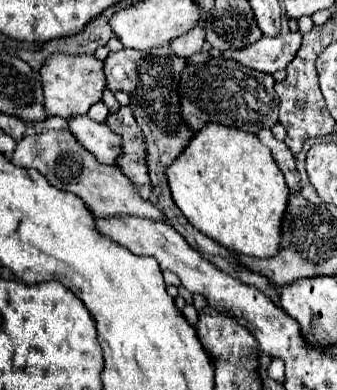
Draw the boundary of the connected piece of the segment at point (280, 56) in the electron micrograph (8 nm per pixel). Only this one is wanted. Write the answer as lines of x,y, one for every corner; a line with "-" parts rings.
301,33
261,37
257,43
247,45
245,49
223,51
223,57
235,59
245,67
251,67
263,73
275,73
287,67
287,63
295,57
299,45
301,45

